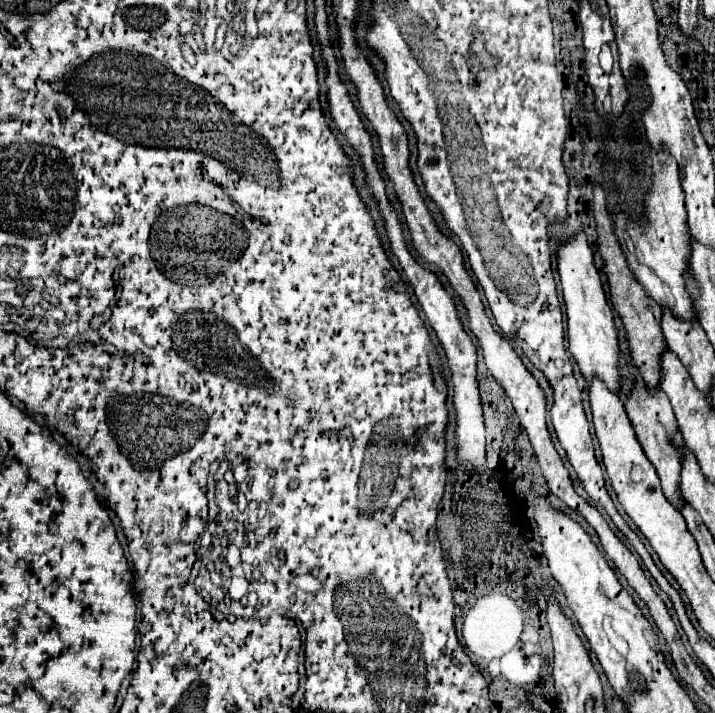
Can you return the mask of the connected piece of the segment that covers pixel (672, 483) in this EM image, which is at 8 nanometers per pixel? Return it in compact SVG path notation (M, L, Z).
M637 387L631 391L627 403L625 403L627 415L635 427L637 439L645 451L645 455L649 457L649 461L655 465L657 475L661 479L661 487L665 497L673 503L673 507L677 507L681 511L681 507L685 505L683 497L681 497L681 489L679 489L679 481L681 481L681 469L685 463L685 453L681 447L677 447L673 443L673 437L679 433L677 431L677 419L673 413L673 407L669 403L669 397L663 391L651 391L645 387Z

